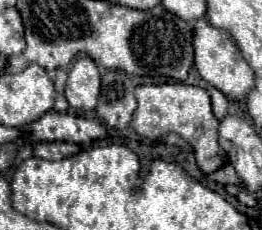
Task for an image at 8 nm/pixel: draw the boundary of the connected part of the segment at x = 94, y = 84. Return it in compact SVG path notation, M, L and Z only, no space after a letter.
M79 58L67 78L65 96L69 104L77 110L95 110L101 92L99 68L89 58Z

